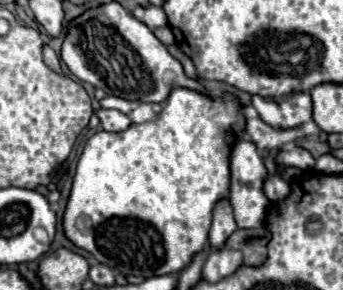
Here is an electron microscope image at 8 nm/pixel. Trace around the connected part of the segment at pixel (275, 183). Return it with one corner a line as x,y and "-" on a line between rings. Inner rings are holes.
270,173
266,179
264,179
264,195
270,199
270,201
280,201
282,197
286,197
286,193
290,191
290,185
286,179
282,179
278,173

